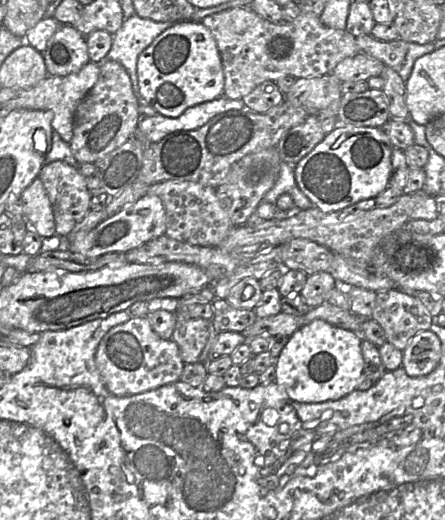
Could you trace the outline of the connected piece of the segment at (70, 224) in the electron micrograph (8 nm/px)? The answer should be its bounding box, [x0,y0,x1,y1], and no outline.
[39,161,93,237]

